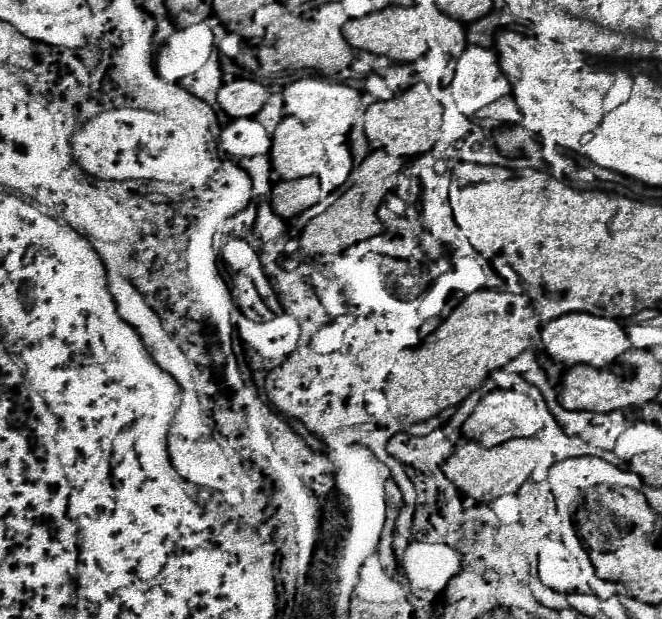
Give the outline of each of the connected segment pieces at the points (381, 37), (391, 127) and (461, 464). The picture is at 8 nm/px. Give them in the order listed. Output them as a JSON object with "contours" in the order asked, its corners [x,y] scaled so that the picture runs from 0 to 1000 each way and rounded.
{"contours":[[[[586,8],[577,18],[562,18],[541,31],[526,31],[520,37],[520,57],[532,76],[553,79],[571,89],[586,89],[595,99],[628,99],[634,89],[647,82],[647,52],[637,47],[637,34],[625,11]]],[[[625,134],[613,147],[598,150],[586,163],[568,163],[553,179],[553,215],[559,228],[571,228],[586,247],[625,254],[650,244],[665,225],[671,173],[665,163],[653,160],[644,134]]],[[[779,706],[767,709],[758,719],[749,722],[731,722],[725,712],[698,709],[689,719],[686,735],[680,735],[671,751],[671,767],[701,796],[716,803],[719,809],[737,813],[755,800],[779,796],[804,767],[810,754],[810,735],[816,729],[816,712],[810,706]]]]}

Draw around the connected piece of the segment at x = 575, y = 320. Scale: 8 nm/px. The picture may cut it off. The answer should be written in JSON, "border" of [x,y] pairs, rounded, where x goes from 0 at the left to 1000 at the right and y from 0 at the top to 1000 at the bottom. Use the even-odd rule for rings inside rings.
{"border":[[[852,506],[834,519],[828,519],[819,532],[819,548],[825,567],[849,586],[891,586],[900,595],[924,590],[937,570],[955,561],[955,551],[943,528],[918,512],[900,512],[891,506]]]}

